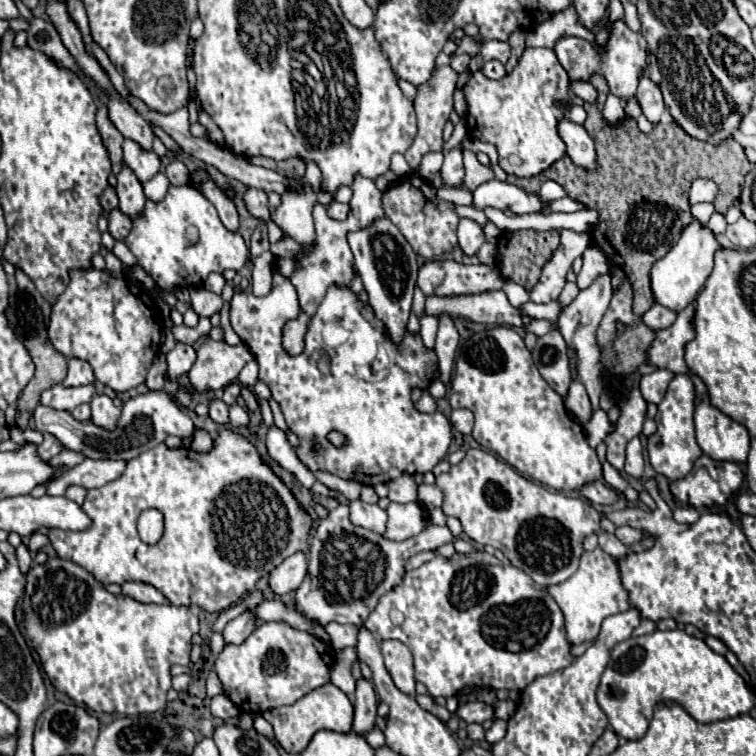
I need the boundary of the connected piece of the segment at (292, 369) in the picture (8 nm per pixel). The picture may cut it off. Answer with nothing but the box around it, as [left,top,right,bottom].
[230,270,452,486]

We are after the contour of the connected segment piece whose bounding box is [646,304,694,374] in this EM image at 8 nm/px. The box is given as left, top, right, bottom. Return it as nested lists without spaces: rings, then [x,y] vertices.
[[[690,304],[684,312],[680,312],[670,328],[660,330],[656,334],[652,346],[648,346],[646,364],[652,364],[656,368],[666,368],[674,374],[690,374],[684,362],[684,344],[694,338],[692,314],[694,314],[694,304]]]

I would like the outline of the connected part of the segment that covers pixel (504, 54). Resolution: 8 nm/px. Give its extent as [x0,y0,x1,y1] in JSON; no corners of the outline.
[480,40,510,64]

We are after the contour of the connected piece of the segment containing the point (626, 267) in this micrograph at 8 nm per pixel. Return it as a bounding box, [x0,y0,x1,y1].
[508,76,750,316]

